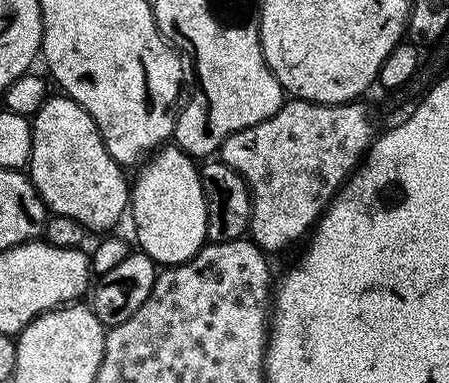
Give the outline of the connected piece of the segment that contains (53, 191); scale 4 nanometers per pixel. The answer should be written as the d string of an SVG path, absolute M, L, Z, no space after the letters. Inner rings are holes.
M58 94L59 96L48 95L44 99L43 105L37 109L33 119L30 121L32 130L32 154L31 161L29 163L29 175L31 181L34 182L35 188L41 194L44 204L48 209L56 216L64 216L65 218L73 218L73 222L81 222L81 226L85 230L91 230L91 228L107 228L103 230L111 230L115 223L119 219L124 219L125 213L129 208L129 180L123 177L124 169L119 165L116 160L109 154L109 150L105 146L105 142L101 138L101 134L97 130L97 126L93 122L93 118L89 118L89 114L79 105L78 102L72 100L70 96L66 94Z

